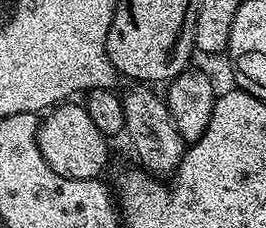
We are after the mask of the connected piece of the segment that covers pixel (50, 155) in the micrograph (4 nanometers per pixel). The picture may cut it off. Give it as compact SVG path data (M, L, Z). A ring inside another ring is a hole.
M66 100L61 105L52 107L40 119L37 128L39 152L43 160L47 160L51 172L59 172L59 176L71 180L97 180L102 177L101 173L109 162L111 142L103 132L99 132L99 128L95 128L84 105L77 103L76 106L75 103L76 101Z

